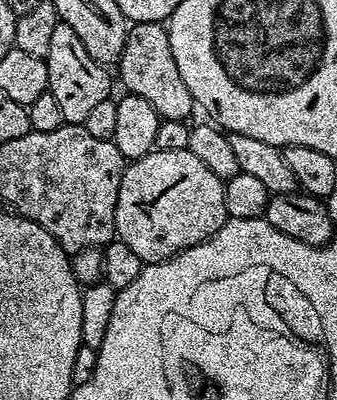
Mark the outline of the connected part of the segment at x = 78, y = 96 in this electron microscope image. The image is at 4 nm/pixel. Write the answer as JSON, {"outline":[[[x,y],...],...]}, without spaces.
{"outline":[[[61,21],[52,29],[52,41],[48,44],[48,53],[44,58],[48,69],[48,89],[60,105],[63,120],[85,124],[93,106],[111,94],[110,75],[106,72],[109,70],[103,64],[92,61],[88,49],[84,49],[84,41],[76,37],[76,29]]]}

